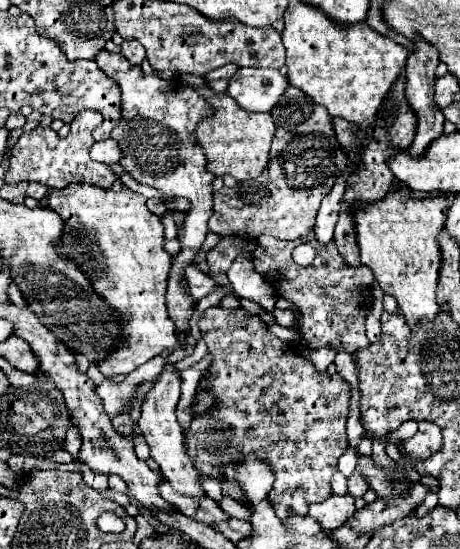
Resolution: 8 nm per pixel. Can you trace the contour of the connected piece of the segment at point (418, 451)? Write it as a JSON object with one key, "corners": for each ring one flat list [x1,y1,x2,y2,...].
{"corners":[[421,421,415,437,403,441,403,459,415,465,417,459,427,459,441,449,441,429,431,421]]}

